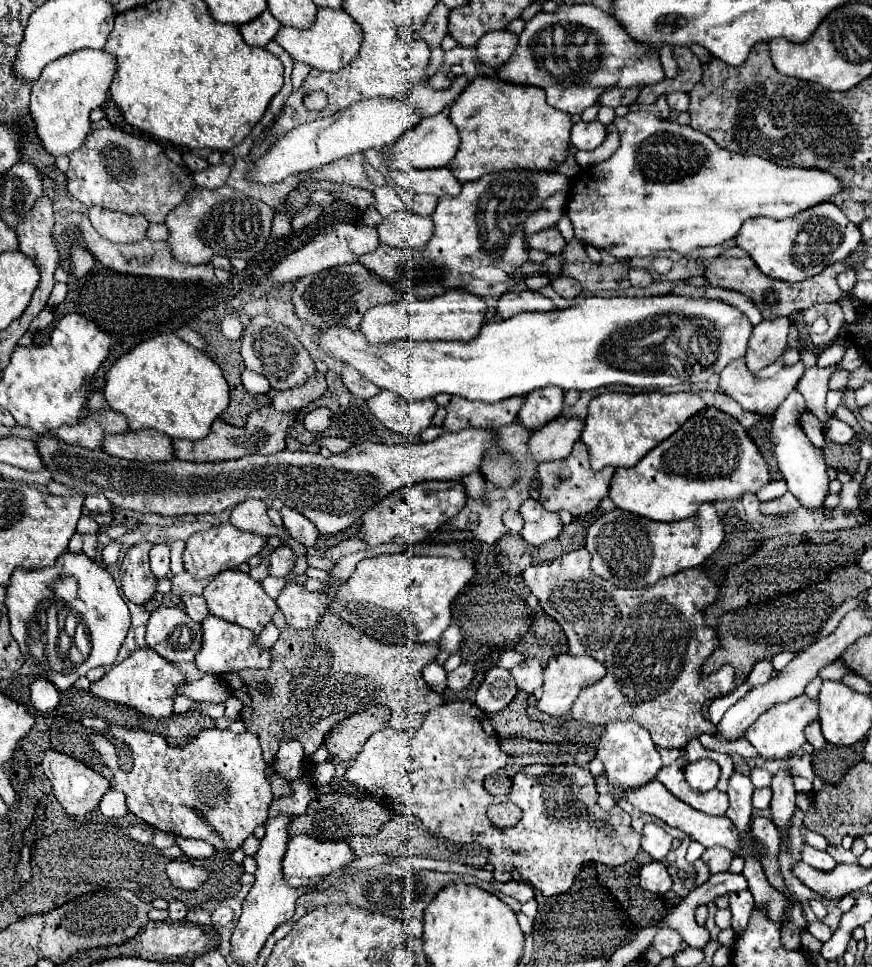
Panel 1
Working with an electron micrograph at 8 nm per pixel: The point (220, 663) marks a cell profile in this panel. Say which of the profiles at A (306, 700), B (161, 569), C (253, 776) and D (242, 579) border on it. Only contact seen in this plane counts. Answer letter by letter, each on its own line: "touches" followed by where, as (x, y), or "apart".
A: touches (251, 668)
B: apart
C: apart
D: touches (233, 623)

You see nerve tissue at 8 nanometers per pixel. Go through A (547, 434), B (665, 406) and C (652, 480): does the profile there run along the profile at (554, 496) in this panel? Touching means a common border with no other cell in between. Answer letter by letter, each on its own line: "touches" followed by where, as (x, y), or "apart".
A: touches (563, 457)
B: touches (589, 458)
C: touches (610, 482)

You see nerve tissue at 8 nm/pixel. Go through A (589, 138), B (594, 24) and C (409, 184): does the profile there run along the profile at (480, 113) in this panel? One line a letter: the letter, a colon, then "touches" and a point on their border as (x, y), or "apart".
A: touches (569, 133)
B: touches (538, 87)
C: touches (454, 175)

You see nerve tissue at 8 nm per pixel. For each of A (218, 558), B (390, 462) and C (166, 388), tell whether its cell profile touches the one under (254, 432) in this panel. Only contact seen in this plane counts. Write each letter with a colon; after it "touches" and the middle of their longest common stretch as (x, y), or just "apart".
A: apart
B: touches (229, 459)
C: touches (198, 439)

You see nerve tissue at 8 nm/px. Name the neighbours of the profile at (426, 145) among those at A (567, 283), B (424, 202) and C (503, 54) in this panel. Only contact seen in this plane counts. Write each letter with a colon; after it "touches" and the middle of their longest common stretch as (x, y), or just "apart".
A: apart
B: apart
C: apart

